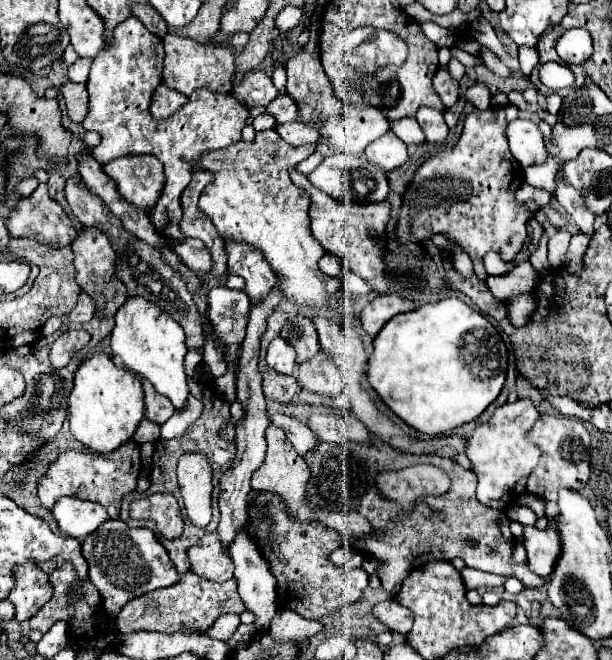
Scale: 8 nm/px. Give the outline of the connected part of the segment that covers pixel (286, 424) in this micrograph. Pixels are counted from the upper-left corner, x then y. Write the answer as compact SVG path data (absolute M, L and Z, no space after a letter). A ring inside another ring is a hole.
M267 411L267 415L269 415L269 421L271 421L271 423L277 423L279 427L283 427L283 431L285 431L289 443L291 443L301 455L307 453L309 449L313 449L313 447L317 445L315 437L311 435L309 427L305 427L305 423L297 421L295 417L283 415L283 413L271 413L271 411Z

